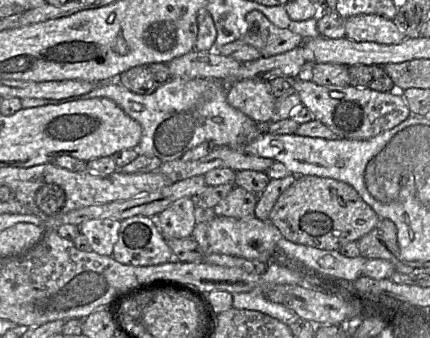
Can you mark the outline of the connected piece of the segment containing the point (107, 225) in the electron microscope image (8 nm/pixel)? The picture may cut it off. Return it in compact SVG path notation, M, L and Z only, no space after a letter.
M111 218L92 219L79 225L80 232L87 238L91 250L105 256L112 256L118 240L121 221Z

